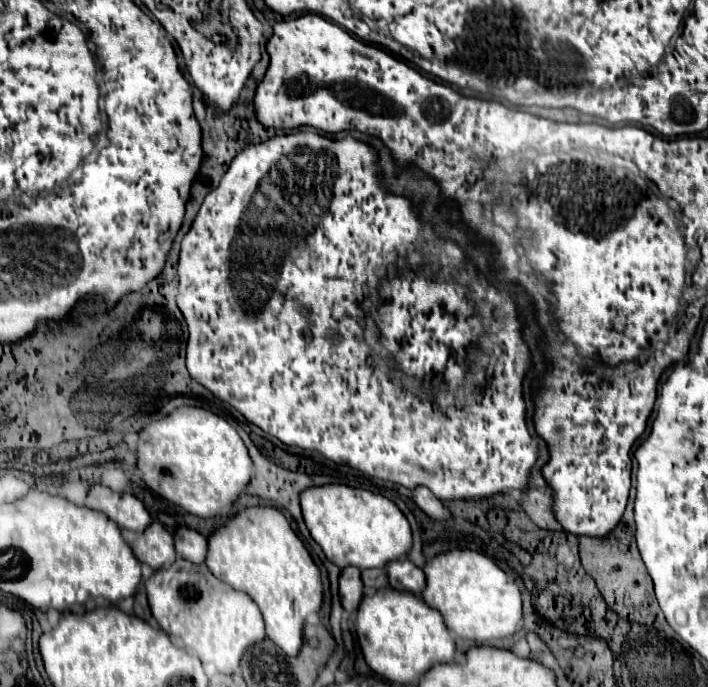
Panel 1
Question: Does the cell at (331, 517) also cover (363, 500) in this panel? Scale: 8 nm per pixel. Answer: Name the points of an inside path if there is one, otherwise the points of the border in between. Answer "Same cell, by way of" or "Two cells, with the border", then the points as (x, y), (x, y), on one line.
Same cell, by way of (352, 520)

